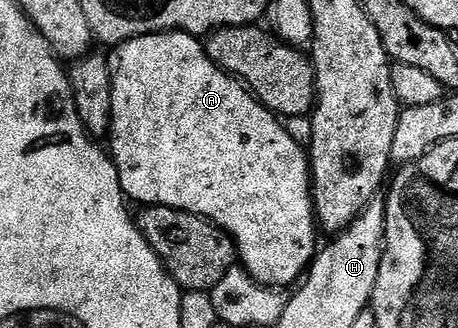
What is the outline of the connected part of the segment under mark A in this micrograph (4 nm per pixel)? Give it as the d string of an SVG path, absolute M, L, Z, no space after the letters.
M174 31L170 33L150 33L144 37L135 37L131 41L123 41L120 45L114 46L110 50L111 61L109 57L109 96L111 99L111 128L109 130L109 142L111 141L111 149L109 148L109 156L115 163L115 169L119 172L119 185L123 189L124 198L130 199L132 202L140 201L140 206L150 207L152 205L164 205L170 209L180 209L186 213L192 213L198 217L204 217L206 221L210 221L212 225L216 225L219 229L223 230L228 237L231 238L235 243L235 252L238 260L241 262L242 268L246 269L248 275L250 275L254 281L259 285L265 285L273 289L282 290L283 285L294 286L296 282L300 280L306 274L310 264L315 260L317 252L317 244L315 245L315 229L317 233L317 222L315 220L315 206L313 204L313 186L311 184L311 166L309 164L308 154L298 145L297 142L291 138L291 133L286 129L284 122L280 120L276 114L272 113L271 110L266 109L254 95L252 95L236 78L226 74L223 70L217 68L216 65L207 58L205 52L205 45L198 36L190 34L180 34Z

